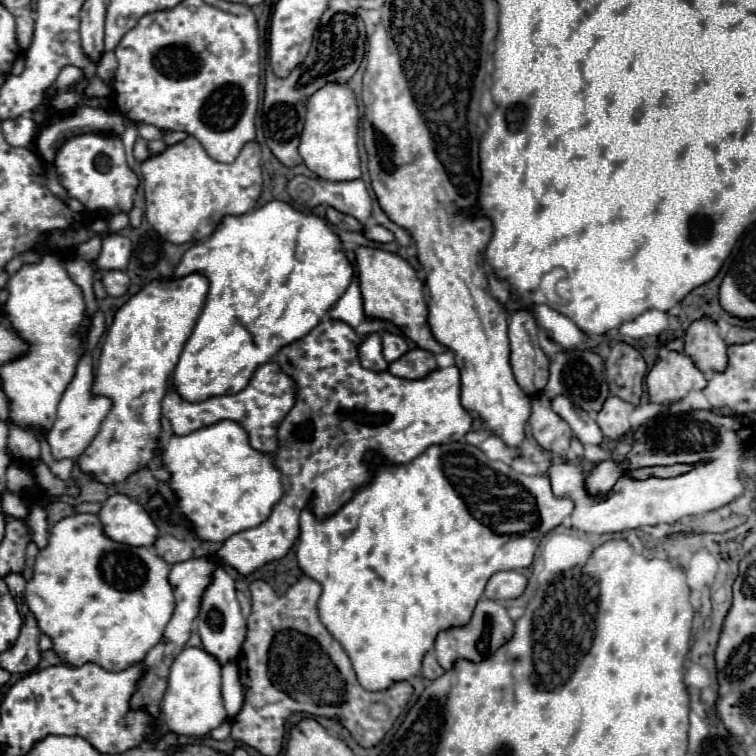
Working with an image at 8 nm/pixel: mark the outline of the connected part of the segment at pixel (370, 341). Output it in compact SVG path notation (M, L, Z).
M380 335L364 337L358 353L360 353L360 361L366 369L388 371L388 361L382 357L382 337Z

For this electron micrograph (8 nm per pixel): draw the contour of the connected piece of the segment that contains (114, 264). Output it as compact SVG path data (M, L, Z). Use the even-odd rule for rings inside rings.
M108 235L102 241L102 251L100 257L96 259L96 265L104 271L110 269L126 269L128 261L130 261L130 253L132 253L132 241L124 235Z

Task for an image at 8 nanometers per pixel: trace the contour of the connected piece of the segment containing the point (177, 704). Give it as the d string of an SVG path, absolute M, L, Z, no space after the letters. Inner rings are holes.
M186 647L172 663L168 689L162 699L160 715L166 729L186 737L202 737L208 735L218 725L222 725L226 721L226 709L222 703L220 687L222 687L220 663L204 649Z

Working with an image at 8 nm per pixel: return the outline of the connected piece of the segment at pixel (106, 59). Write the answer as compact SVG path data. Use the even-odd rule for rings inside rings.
M106 51L104 57L102 57L102 61L98 63L98 77L102 77L106 83L110 83L111 88L113 87L112 77L114 77L116 65L118 65L118 61L116 61L114 51Z

